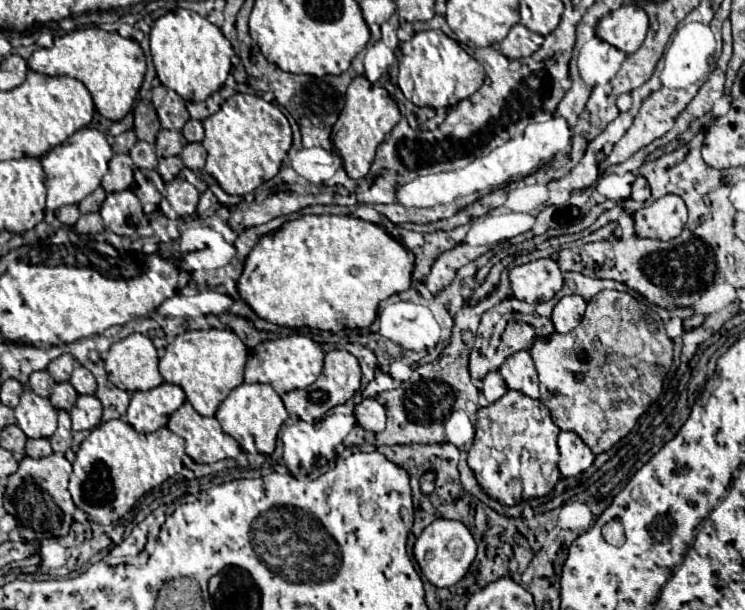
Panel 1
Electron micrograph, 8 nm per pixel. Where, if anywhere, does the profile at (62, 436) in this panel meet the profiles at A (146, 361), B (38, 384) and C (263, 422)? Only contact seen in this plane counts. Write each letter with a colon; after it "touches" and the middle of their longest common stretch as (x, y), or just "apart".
A: apart
B: apart
C: apart

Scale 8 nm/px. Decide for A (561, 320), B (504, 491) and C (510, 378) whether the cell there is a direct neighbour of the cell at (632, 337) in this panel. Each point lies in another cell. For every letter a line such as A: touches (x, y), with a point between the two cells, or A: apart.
A: touches (577, 325)
B: touches (550, 414)
C: touches (536, 373)

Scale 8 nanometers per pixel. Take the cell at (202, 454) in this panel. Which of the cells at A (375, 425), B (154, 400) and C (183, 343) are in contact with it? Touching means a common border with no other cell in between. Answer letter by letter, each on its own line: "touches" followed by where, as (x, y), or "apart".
A: apart
B: touches (173, 412)
C: touches (198, 411)

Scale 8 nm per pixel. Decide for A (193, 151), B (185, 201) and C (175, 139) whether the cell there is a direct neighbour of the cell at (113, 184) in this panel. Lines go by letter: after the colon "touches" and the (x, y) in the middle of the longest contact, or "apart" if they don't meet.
A: apart
B: apart
C: apart

